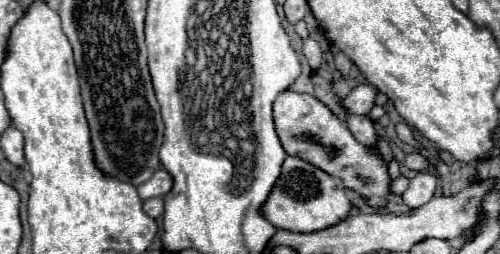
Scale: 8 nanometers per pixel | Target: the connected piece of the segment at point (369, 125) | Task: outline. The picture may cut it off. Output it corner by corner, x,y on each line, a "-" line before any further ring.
348,114
348,128
350,128
354,138
362,146
376,150
376,142
380,140
380,136
376,132
374,122
370,122
366,116
352,116
352,114

